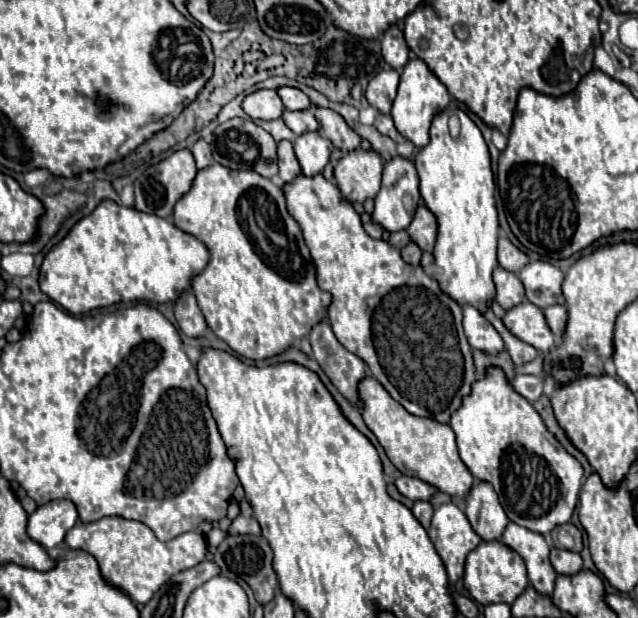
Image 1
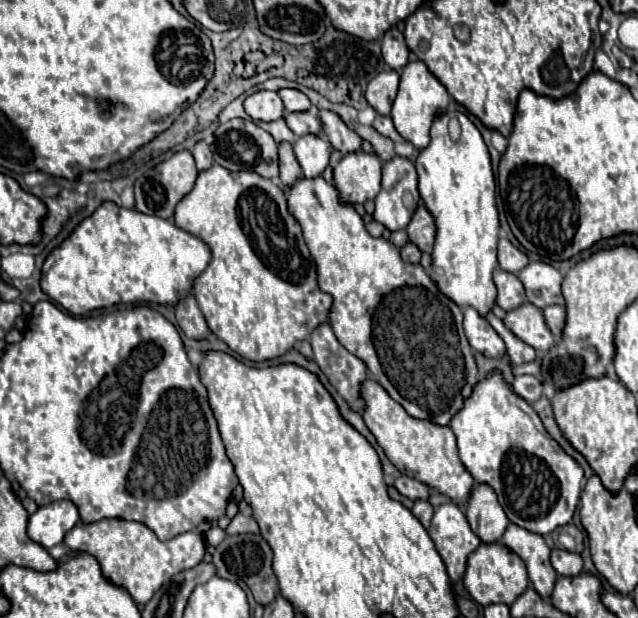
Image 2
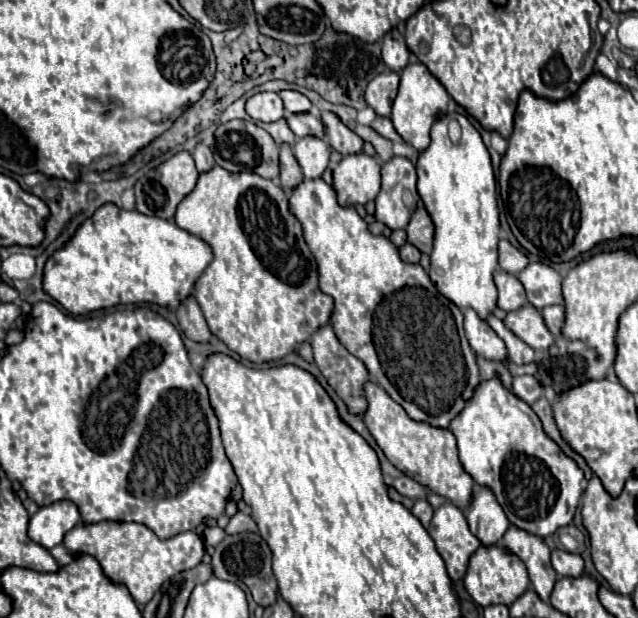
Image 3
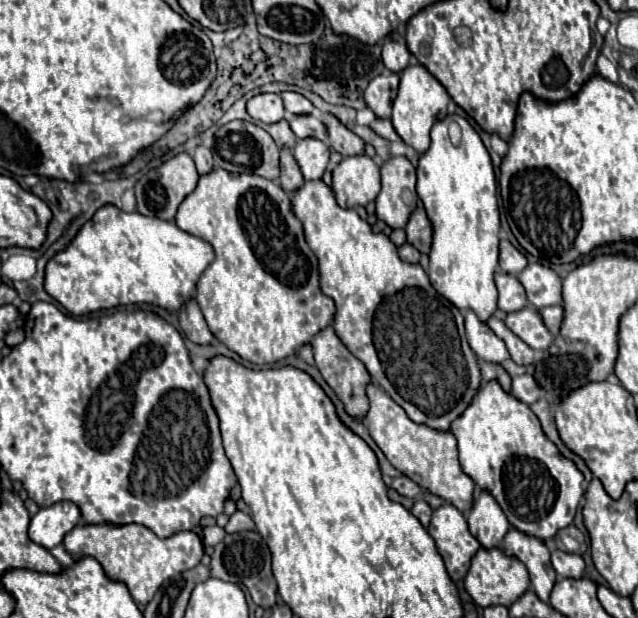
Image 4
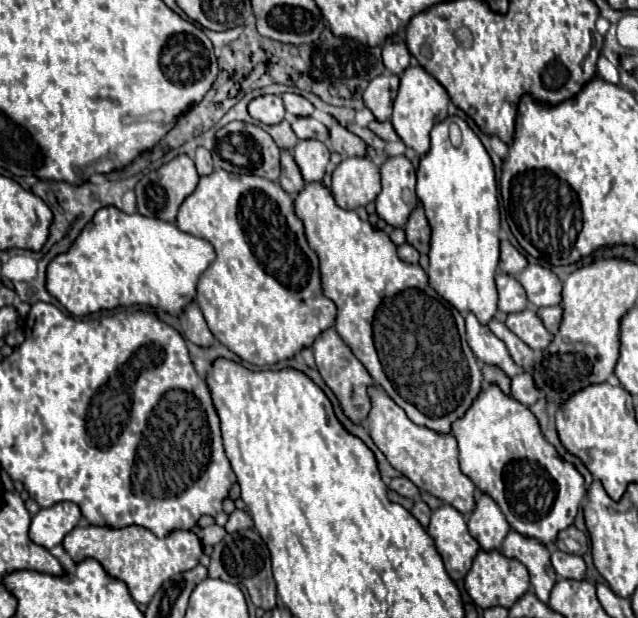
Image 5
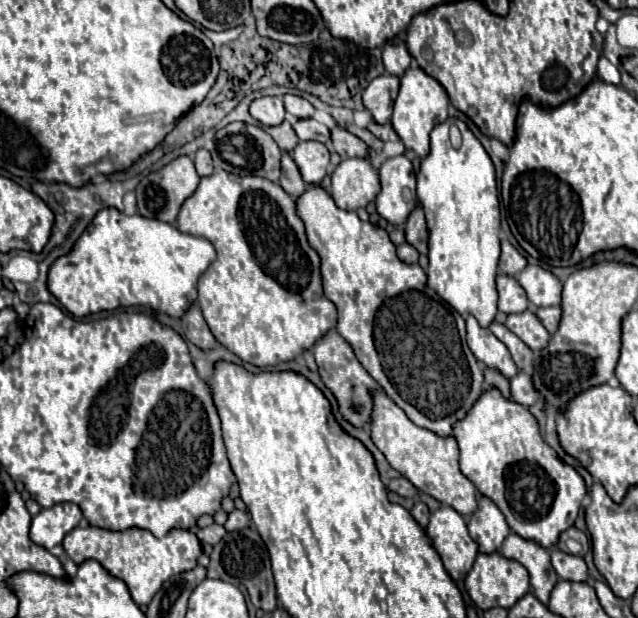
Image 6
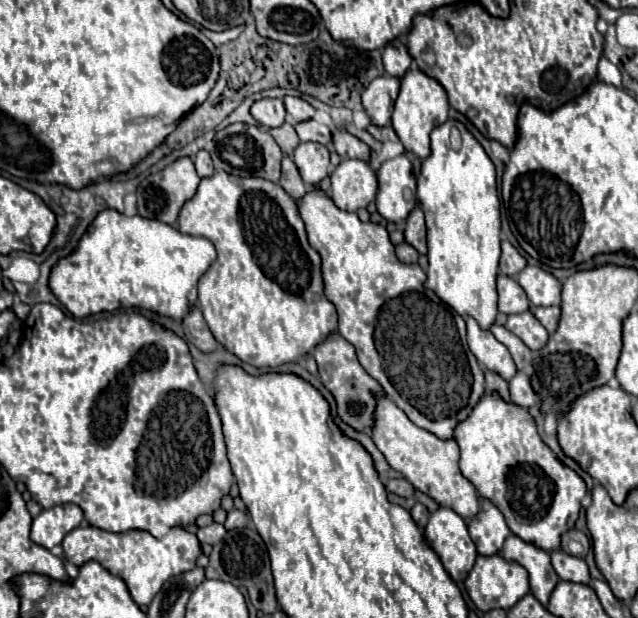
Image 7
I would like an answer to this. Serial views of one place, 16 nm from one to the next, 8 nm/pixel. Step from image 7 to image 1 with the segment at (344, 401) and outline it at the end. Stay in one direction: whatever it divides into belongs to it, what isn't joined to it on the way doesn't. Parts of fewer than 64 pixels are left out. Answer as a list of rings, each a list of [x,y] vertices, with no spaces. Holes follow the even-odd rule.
[[[326,320],[318,322],[310,332],[312,354],[328,374],[332,384],[350,400],[358,400],[358,380],[366,376],[366,364],[352,352],[348,352],[334,336]]]

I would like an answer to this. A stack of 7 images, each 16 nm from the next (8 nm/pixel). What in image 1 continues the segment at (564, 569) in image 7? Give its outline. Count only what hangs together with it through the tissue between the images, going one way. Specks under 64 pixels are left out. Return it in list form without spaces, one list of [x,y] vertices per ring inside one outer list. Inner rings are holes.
[[[552,548],[550,562],[558,574],[576,574],[582,570],[582,558],[578,552],[572,552],[572,550]]]

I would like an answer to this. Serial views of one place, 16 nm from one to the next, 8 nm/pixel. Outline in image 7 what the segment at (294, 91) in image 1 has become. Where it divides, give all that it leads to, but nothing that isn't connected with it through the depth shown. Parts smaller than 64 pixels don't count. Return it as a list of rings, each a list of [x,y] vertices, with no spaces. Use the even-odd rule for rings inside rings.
[[[284,96],[284,106],[290,120],[310,120],[316,112],[304,98],[298,96]]]

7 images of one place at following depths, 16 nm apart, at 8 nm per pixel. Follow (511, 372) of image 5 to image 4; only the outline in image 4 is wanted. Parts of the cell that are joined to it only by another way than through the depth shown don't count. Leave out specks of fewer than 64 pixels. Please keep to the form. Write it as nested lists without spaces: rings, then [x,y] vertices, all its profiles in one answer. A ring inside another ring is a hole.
[[[468,310],[464,314],[464,328],[466,328],[468,344],[478,358],[488,360],[488,362],[500,362],[510,372],[510,376],[518,376],[524,372],[534,374],[534,370],[536,370],[534,364],[532,366],[516,366],[510,360],[506,344],[488,328],[486,322],[478,320],[478,316],[472,310]]]

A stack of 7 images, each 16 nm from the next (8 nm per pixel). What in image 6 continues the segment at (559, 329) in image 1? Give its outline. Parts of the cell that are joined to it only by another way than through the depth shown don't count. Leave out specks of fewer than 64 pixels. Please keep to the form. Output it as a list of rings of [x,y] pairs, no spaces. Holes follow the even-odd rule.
[[[548,306],[548,308],[536,308],[536,316],[540,318],[540,322],[544,324],[544,328],[554,334],[558,324],[560,324],[560,316],[562,316],[562,308],[560,306]]]

